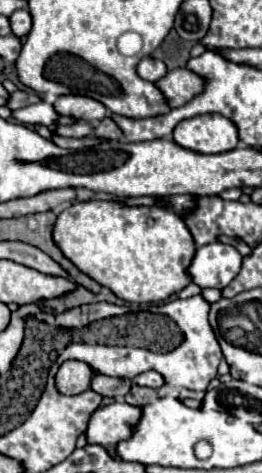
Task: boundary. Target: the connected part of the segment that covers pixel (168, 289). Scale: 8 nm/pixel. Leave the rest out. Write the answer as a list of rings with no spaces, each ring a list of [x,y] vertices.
[[[103,199],[75,201],[57,215],[53,241],[79,271],[129,303],[159,303],[191,283],[187,265],[195,255],[195,241],[185,221],[165,207],[131,207],[125,201]]]

